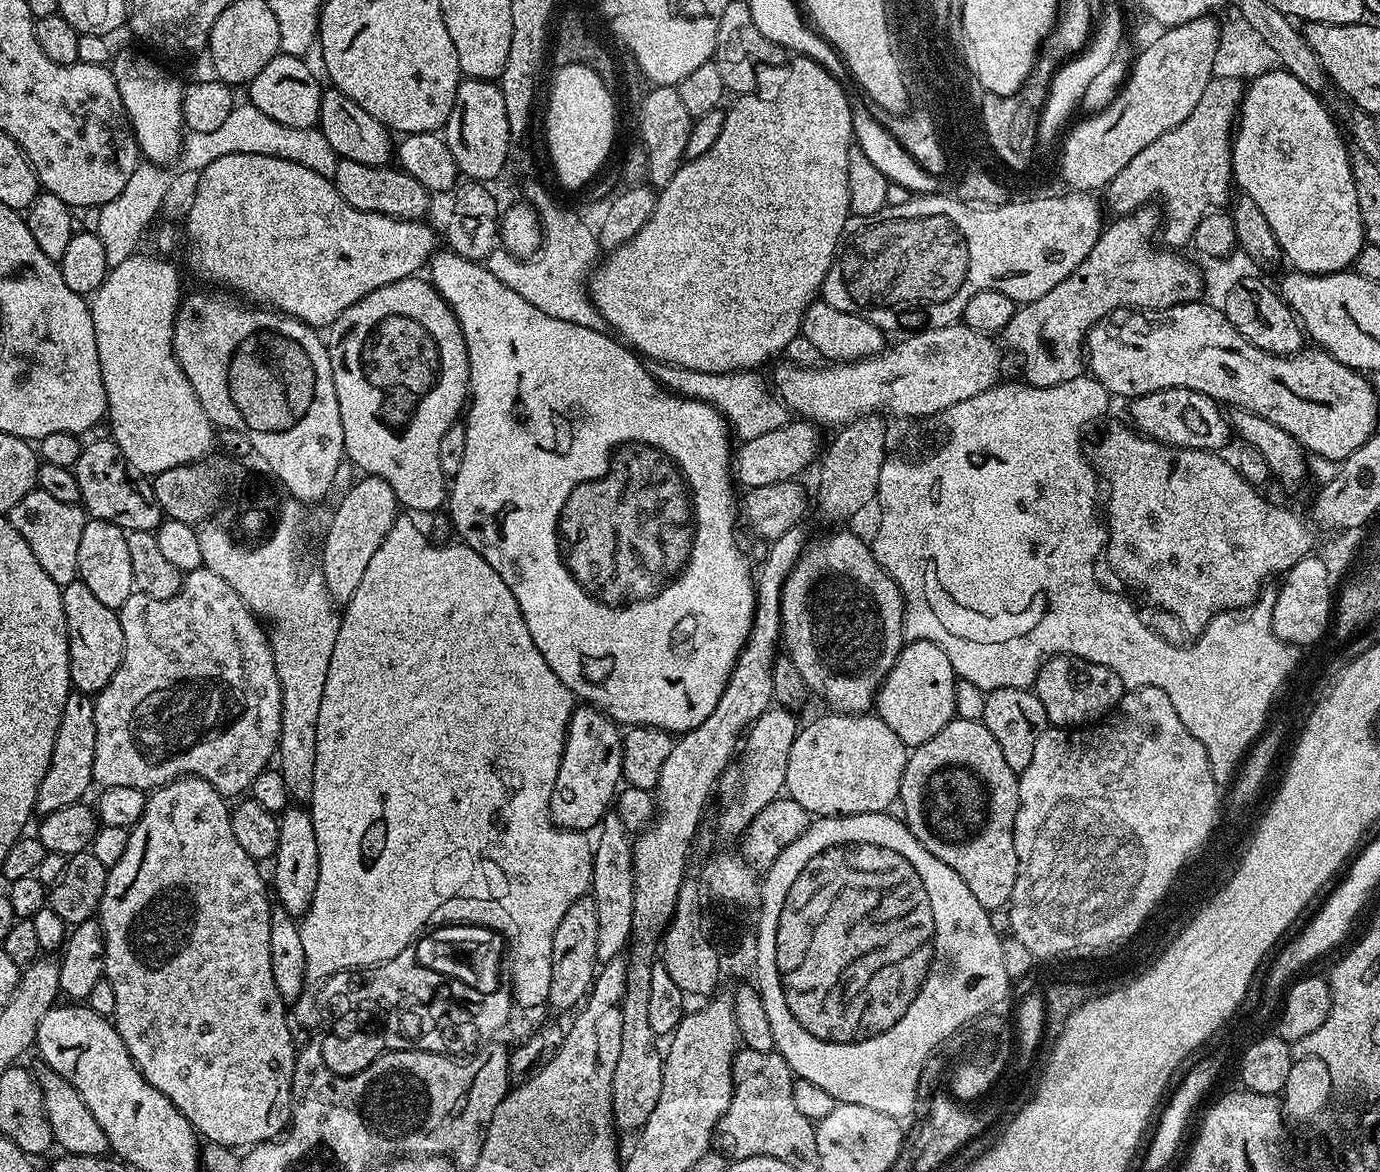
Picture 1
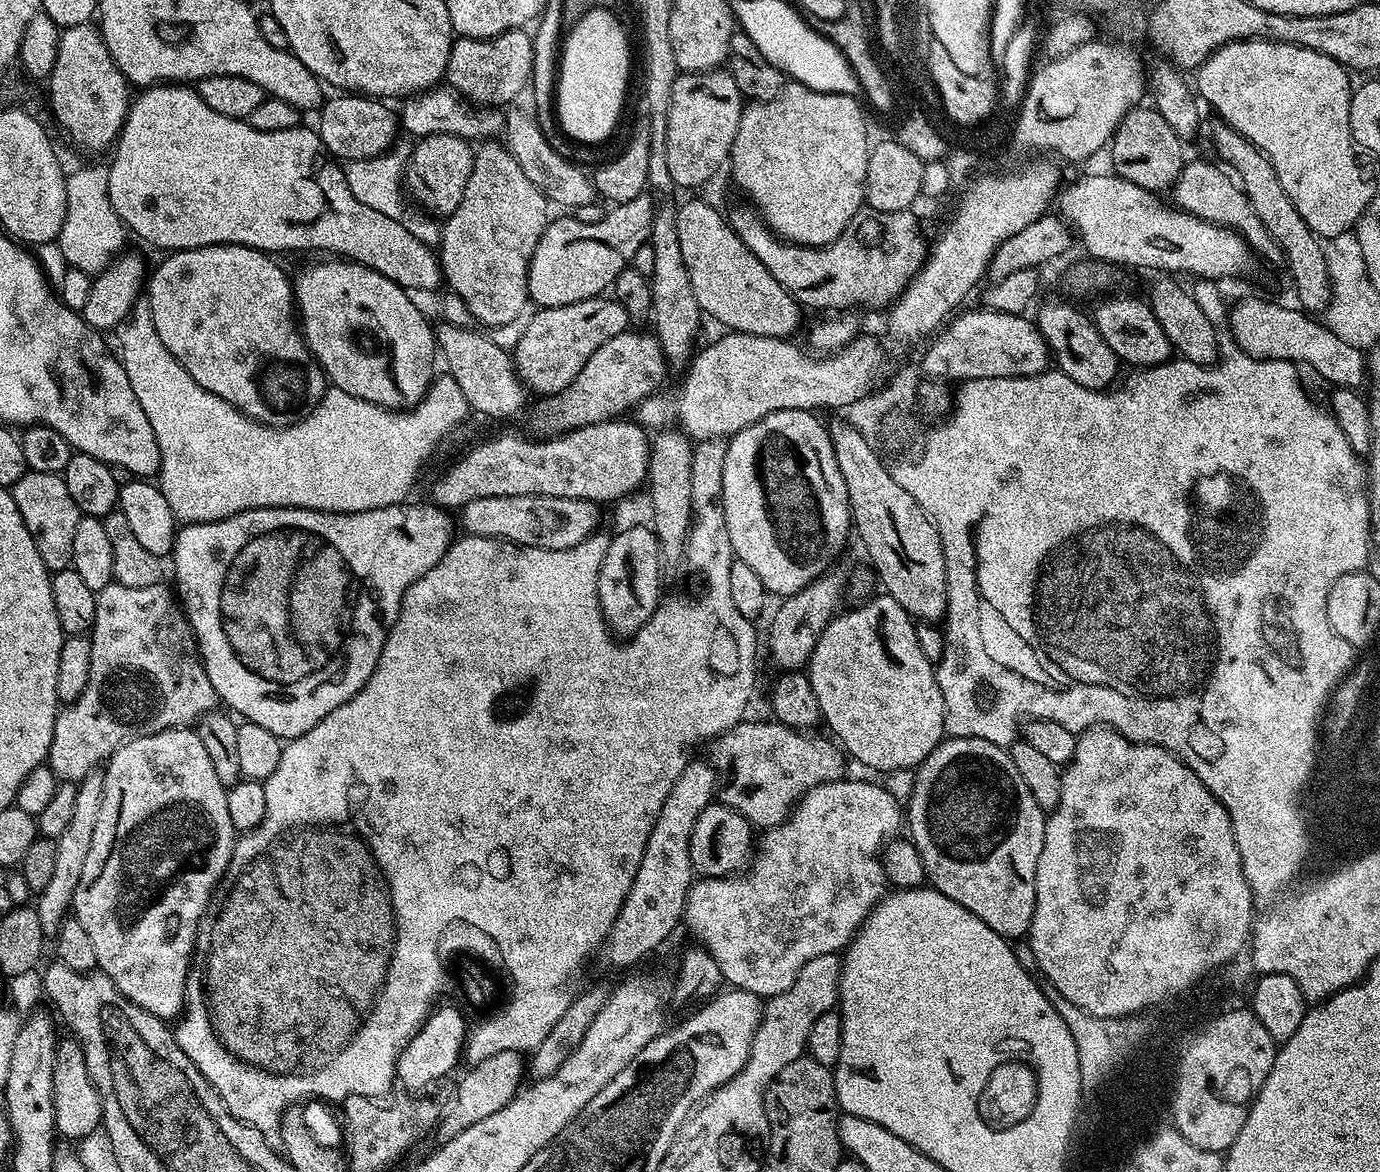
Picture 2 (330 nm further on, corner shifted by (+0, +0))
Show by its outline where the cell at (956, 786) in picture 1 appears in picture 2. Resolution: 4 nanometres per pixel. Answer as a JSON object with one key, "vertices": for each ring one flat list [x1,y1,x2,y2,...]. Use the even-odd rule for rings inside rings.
{"vertices":[[948,736,940,741,940,744,921,762,920,767,915,769,912,777,912,793,906,801,906,836,918,850,922,858,924,875,931,887,938,889,946,898,958,902,958,906,966,906,970,914,982,918,990,930,994,930,999,936,1003,936,1009,942,1016,942,1016,939,1027,937,1028,927,1034,914,1034,874,1038,870,1038,854,1042,854,1042,838,1044,837,1044,822,1046,814,1034,802,1034,794,1030,794,1026,782,1022,782,1022,774,1012,761,1012,754,1008,748,999,748,994,742,986,742,977,736]]}

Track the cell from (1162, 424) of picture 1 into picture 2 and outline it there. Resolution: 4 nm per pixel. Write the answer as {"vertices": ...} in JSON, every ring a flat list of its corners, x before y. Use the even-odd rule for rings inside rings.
{"vertices":[[1064,302,1042,304,1037,307,1039,310,1036,316,1034,315,1034,323,1048,344,1055,367,1074,382,1078,382,1078,386,1107,389,1117,379,1116,371,1122,368,1122,362,1116,357,1114,350,1110,350,1110,346,1102,342,1102,334,1098,334,1091,315],[1112,379,1114,380,1111,382]]}

